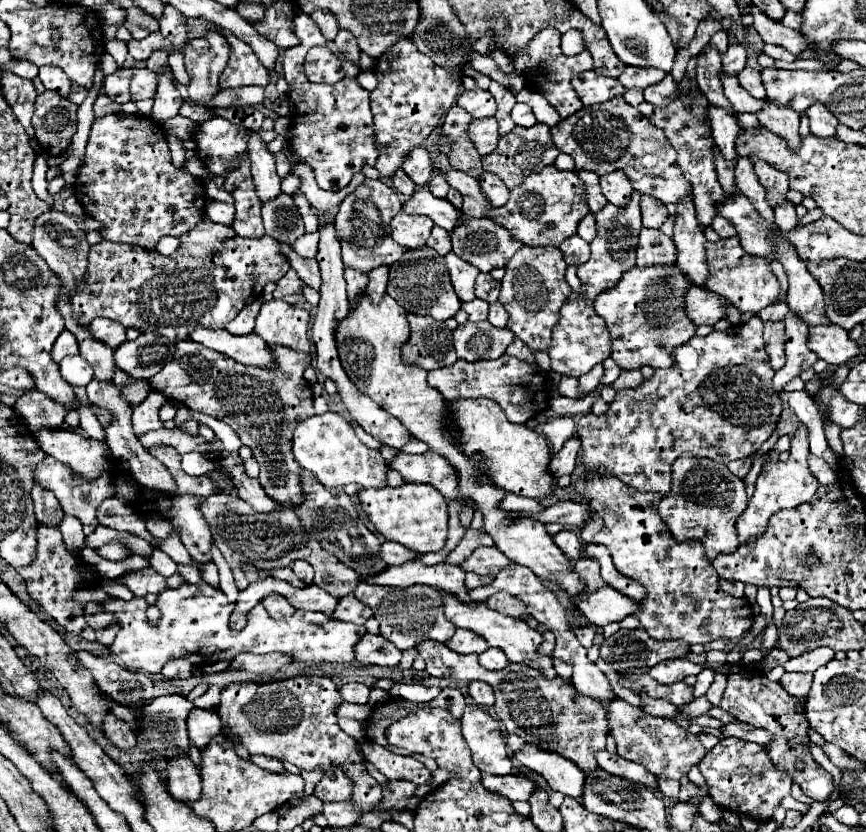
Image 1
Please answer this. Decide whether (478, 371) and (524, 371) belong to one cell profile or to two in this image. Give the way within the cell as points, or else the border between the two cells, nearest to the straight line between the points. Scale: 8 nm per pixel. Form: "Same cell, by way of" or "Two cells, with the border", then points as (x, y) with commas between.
Same cell, by way of (502, 372)

